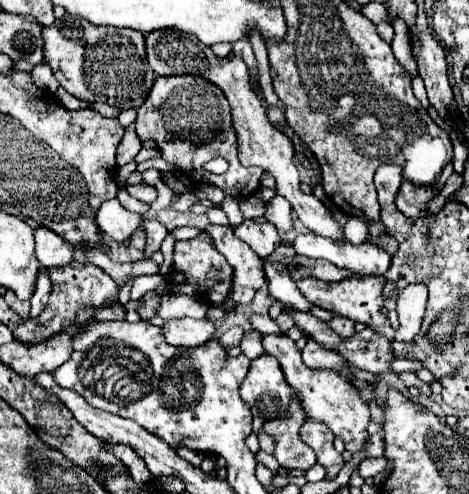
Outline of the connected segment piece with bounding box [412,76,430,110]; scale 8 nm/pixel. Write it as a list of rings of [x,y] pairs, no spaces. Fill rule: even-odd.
[[[420,76],[412,78],[412,89],[414,95],[419,99],[424,109],[428,109],[430,103],[427,97],[426,89],[423,83],[423,80]]]

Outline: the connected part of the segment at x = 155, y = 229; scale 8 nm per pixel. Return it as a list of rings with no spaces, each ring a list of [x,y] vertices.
[[[145,221],[145,231],[147,231],[147,257],[145,259],[151,259],[151,255],[159,251],[161,241],[167,237],[167,229],[157,221]]]

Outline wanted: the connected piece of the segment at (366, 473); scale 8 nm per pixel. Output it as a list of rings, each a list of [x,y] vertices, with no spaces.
[[[377,457],[377,459],[365,459],[359,465],[359,475],[361,477],[375,477],[379,473],[383,473],[387,469],[387,459],[385,457]]]

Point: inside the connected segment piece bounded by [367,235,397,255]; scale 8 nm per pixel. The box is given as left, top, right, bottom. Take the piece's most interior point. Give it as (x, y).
(387, 242)

